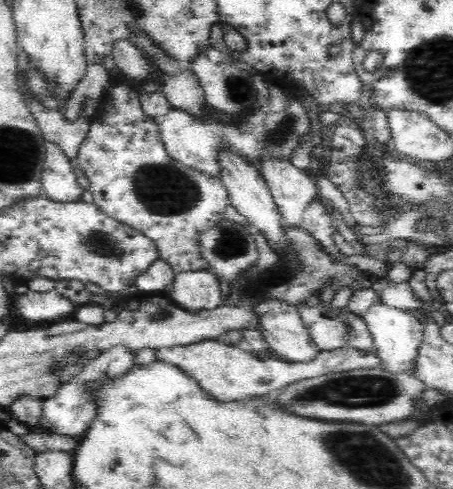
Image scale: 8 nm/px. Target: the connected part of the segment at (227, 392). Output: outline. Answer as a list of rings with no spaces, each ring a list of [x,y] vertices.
[[[219,339],[203,340],[189,345],[176,345],[173,347],[159,348],[155,353],[155,360],[173,364],[191,375],[199,385],[217,401],[243,401],[247,397],[259,397],[273,389],[297,383],[311,377],[319,377],[331,373],[351,371],[353,369],[371,369],[379,367],[379,356],[375,349],[363,352],[349,346],[334,350],[320,350],[311,361],[303,363],[288,362],[279,357],[253,356],[246,350],[221,342]]]

